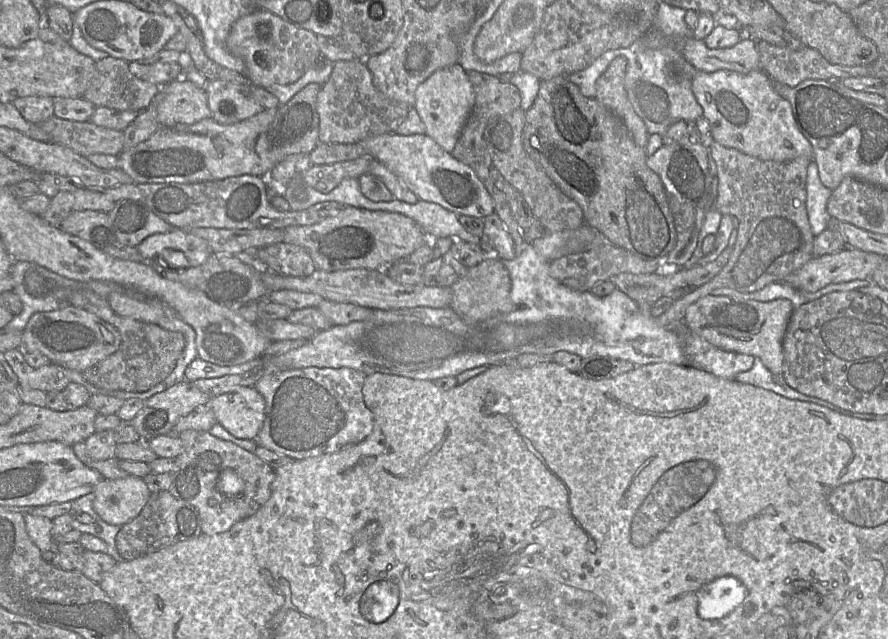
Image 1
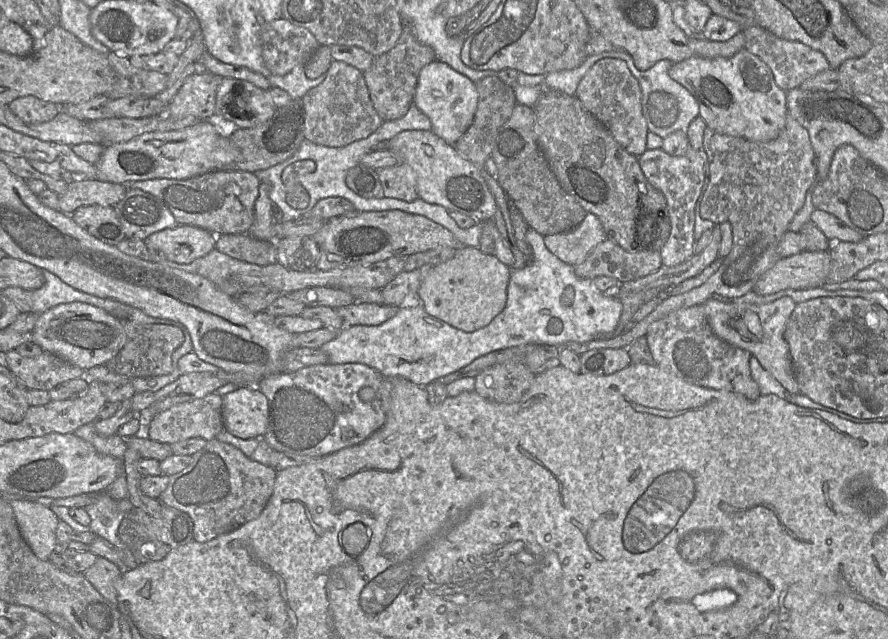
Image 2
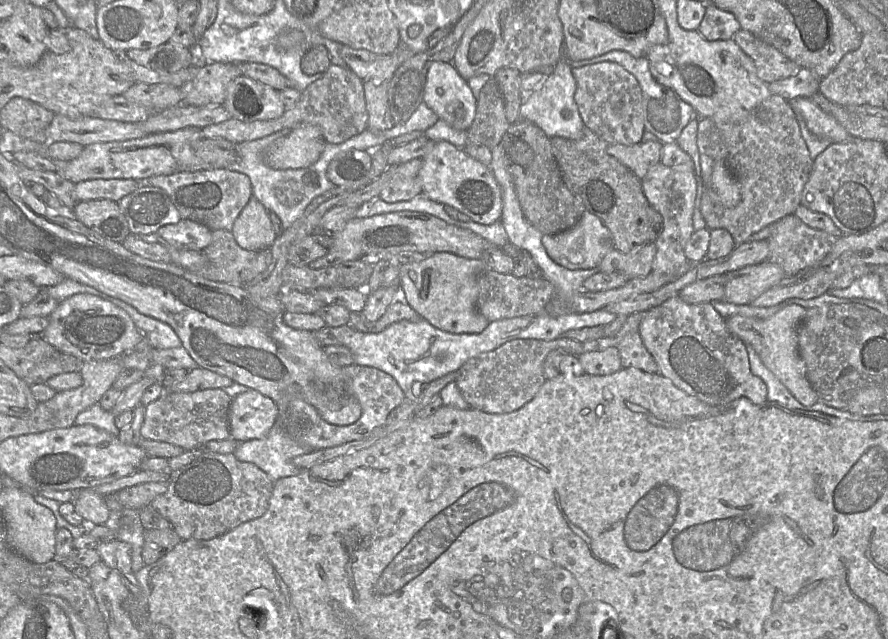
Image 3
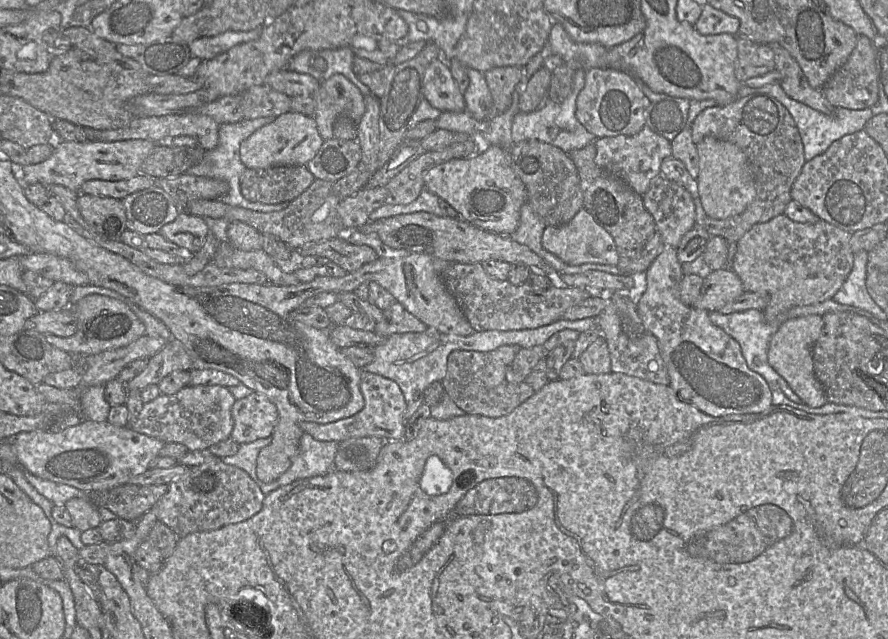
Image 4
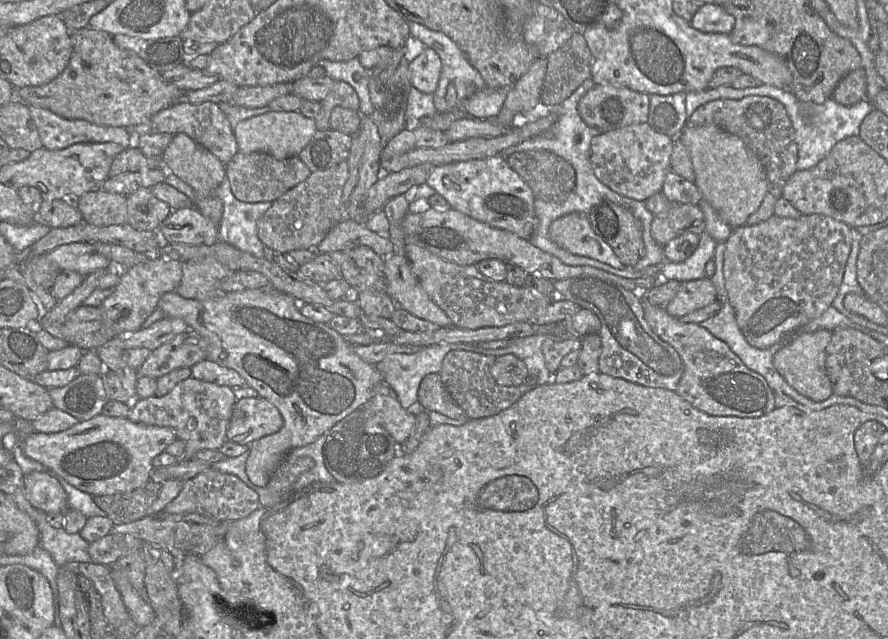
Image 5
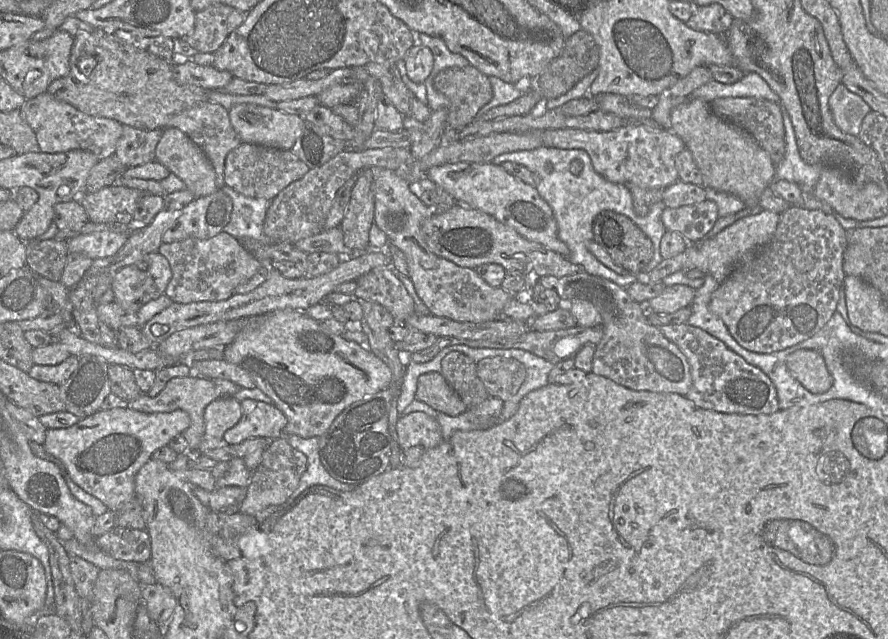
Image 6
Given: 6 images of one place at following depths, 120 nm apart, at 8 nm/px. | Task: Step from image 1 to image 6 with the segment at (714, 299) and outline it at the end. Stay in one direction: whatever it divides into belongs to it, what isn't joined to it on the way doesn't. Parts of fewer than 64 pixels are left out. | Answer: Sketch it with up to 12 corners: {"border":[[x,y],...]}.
{"border":[[799,349],[787,357],[790,373],[811,393],[833,384],[816,350]]}

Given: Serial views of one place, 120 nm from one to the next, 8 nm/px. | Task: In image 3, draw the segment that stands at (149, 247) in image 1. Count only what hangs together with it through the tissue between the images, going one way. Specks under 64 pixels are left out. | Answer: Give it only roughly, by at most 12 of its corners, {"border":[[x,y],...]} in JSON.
{"border":[[189,219],[162,226],[157,234],[180,250],[202,251],[209,227]]}

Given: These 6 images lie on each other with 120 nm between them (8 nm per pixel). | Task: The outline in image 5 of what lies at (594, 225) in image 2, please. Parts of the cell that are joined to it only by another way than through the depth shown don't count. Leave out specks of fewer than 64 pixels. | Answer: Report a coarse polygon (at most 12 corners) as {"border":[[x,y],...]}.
{"border":[[587,214],[551,223],[549,237],[572,254],[625,268]]}

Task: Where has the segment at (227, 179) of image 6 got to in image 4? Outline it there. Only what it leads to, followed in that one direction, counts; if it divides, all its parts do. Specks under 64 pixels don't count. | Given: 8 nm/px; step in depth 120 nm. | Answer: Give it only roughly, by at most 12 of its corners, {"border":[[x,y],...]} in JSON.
{"border":[[307,166],[247,168],[252,202],[290,202],[313,182]]}

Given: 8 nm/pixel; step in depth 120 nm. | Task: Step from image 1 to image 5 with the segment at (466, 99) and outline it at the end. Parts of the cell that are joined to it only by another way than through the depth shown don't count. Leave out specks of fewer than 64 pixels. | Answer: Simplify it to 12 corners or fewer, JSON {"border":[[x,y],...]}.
{"border":[[426,47],[409,63],[412,86],[433,95],[441,59]]}

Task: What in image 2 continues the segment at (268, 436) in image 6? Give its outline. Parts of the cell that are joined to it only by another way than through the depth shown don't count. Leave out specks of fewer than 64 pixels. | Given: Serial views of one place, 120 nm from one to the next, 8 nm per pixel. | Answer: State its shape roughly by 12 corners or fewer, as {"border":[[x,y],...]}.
{"border":[[257,386],[222,395],[224,429],[261,439],[269,403]]}

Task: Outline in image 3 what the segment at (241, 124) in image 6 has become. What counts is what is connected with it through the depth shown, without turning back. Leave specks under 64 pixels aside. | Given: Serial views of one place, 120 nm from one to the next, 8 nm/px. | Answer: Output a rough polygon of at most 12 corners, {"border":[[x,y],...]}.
{"border":[[302,124],[268,145],[273,169],[306,168],[325,143],[318,126]]}

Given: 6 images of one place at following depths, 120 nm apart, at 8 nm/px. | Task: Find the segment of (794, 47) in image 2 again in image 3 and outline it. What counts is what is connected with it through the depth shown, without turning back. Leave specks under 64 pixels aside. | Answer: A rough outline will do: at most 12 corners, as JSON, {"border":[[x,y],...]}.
{"border":[[747,30],[733,40],[765,83],[803,68]]}

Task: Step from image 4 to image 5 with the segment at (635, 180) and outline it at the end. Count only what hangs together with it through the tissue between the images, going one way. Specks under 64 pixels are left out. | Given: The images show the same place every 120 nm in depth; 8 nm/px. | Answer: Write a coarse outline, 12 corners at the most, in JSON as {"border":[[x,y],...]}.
{"border":[[647,122],[591,140],[596,177],[645,201],[662,190],[674,140]]}

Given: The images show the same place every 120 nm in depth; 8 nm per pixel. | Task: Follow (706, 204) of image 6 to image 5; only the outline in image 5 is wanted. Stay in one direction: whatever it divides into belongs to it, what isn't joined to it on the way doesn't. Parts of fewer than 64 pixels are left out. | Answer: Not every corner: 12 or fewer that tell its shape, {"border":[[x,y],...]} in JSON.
{"border":[[673,203],[654,217],[651,234],[664,247],[684,233],[702,235],[699,205]]}

